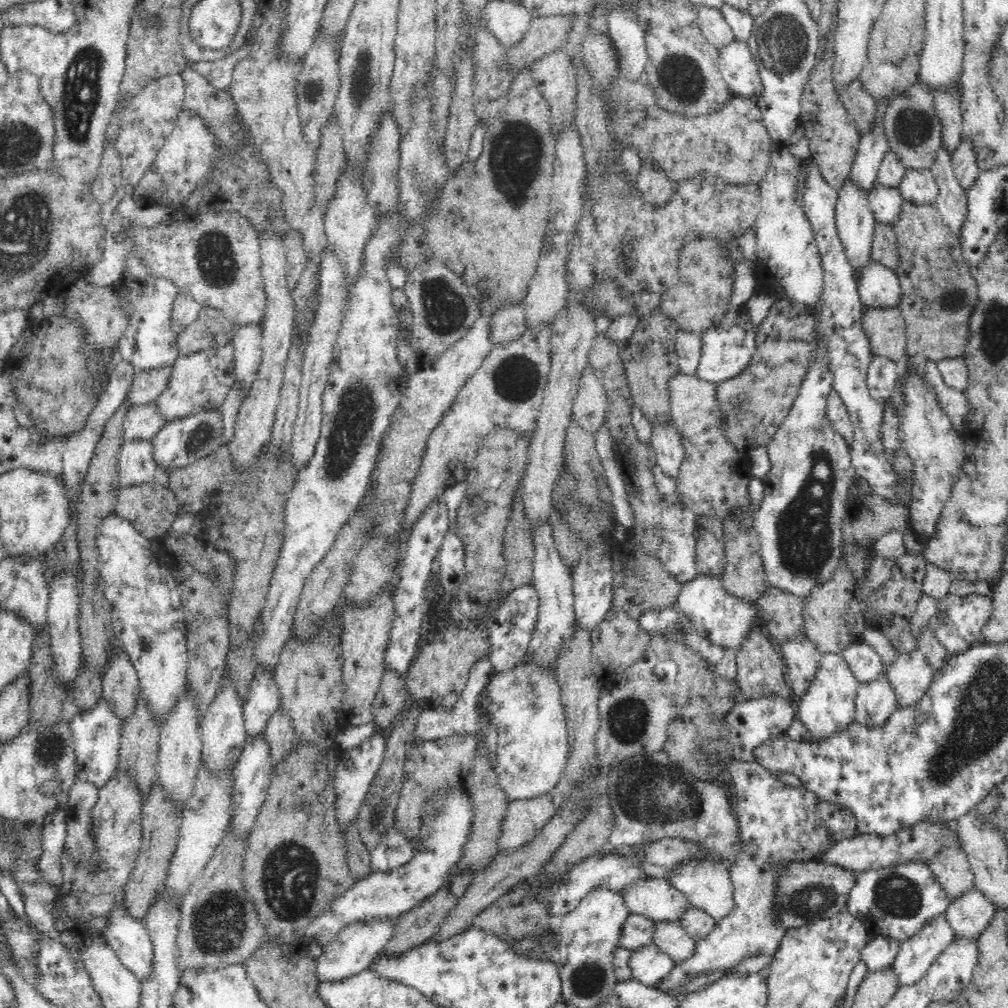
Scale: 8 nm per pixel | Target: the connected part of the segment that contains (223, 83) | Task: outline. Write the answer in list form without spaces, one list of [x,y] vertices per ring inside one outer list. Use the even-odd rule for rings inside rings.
[[[254,36],[253,40],[246,44],[244,44],[238,51],[234,51],[233,53],[230,53],[229,55],[226,55],[224,57],[217,58],[213,61],[195,61],[188,60],[188,65],[193,68],[196,72],[199,72],[206,80],[216,88],[222,90],[227,89],[231,85],[231,80],[233,79],[233,68],[236,66],[236,63],[239,60],[242,60],[244,57],[247,57],[249,46],[252,45],[252,42],[254,42]]]

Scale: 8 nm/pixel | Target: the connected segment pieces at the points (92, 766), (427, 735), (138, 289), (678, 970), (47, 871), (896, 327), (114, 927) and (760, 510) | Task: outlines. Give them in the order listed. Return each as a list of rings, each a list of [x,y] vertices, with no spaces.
[[[102,697],[97,703],[78,715],[70,722],[75,739],[75,752],[79,766],[78,778],[93,782],[100,790],[119,768],[121,742],[121,720],[112,710],[112,705]]]
[[[482,657],[481,659],[478,659],[474,663],[474,666],[471,666],[469,679],[468,682],[466,682],[467,685],[464,687],[464,690],[461,690],[461,697],[456,701],[455,707],[448,710],[448,712],[436,712],[434,710],[425,711],[420,717],[418,717],[418,723],[415,726],[416,738],[420,738],[424,741],[434,741],[456,734],[478,735],[482,733],[485,736],[486,747],[488,750],[488,761],[495,769],[496,762],[498,762],[496,760],[498,732],[496,731],[496,727],[490,724],[489,721],[482,720],[477,712],[480,696],[482,696],[485,686],[494,674],[496,674],[495,670],[488,658]]]
[[[131,258],[125,262],[121,279],[125,281],[127,302],[132,304],[134,313],[117,344],[118,358],[129,360],[136,370],[154,370],[166,368],[166,365],[173,368],[180,356],[177,334],[171,328],[171,315],[179,288],[167,279],[148,274],[139,261]]]
[[[736,761],[728,762],[726,768],[732,773],[734,780],[734,789],[736,791],[736,823],[740,827],[741,852],[739,853],[736,865],[729,868],[734,892],[734,908],[729,915],[716,921],[714,928],[701,939],[696,940],[694,954],[689,959],[675,961],[675,965],[668,975],[665,976],[657,985],[662,993],[667,996],[676,997],[682,986],[686,986],[690,980],[718,972],[718,970],[730,970],[736,968],[742,960],[750,956],[762,956],[762,954],[775,954],[786,934],[785,928],[777,923],[777,908],[775,905],[775,888],[777,887],[777,878],[781,870],[788,866],[790,862],[812,862],[820,863],[824,848],[828,848],[830,843],[842,839],[849,839],[857,832],[857,820],[853,812],[847,808],[840,808],[837,804],[820,801],[820,797],[808,791],[804,784],[799,788],[785,786],[776,775],[772,775],[769,770],[762,767],[758,762],[753,764]]]
[[[65,808],[47,814],[42,822],[42,857],[36,865],[49,884],[60,887],[63,882],[62,855],[65,848],[67,825]]]
[[[898,307],[864,308],[862,326],[868,335],[872,354],[903,363],[907,357],[907,332]]]
[[[121,903],[108,912],[103,937],[118,958],[142,982],[149,977],[153,965],[153,946],[142,922],[134,919]]]
[[[818,338],[818,348],[810,371],[802,382],[798,396],[792,403],[788,416],[779,424],[767,451],[770,457],[770,472],[762,479],[764,498],[753,514],[753,526],[759,536],[760,556],[762,558],[767,583],[777,589],[784,589],[804,600],[812,588],[832,578],[833,572],[841,562],[843,548],[841,536],[844,519],[847,516],[846,500],[850,486],[855,481],[855,468],[851,461],[851,445],[838,434],[828,420],[827,396],[834,389],[834,373],[827,361],[825,342]]]

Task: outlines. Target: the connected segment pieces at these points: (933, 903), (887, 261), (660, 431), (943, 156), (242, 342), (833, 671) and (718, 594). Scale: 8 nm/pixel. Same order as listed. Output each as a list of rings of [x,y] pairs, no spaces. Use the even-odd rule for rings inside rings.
[[[904,862],[886,868],[859,871],[855,878],[845,910],[858,917],[870,935],[900,942],[908,940],[924,923],[946,914],[951,903],[948,893],[936,880],[931,868],[922,862]]]
[[[875,222],[872,259],[893,271],[899,266],[900,256],[898,256],[897,238],[892,224]]]
[[[664,424],[656,428],[652,426],[652,433],[650,445],[657,454],[657,468],[675,481],[685,455],[680,433],[674,428],[674,424]]]
[[[944,146],[940,147],[931,171],[939,188],[935,205],[953,236],[959,239],[960,226],[965,221],[967,193],[955,179],[951,158],[950,151]]]
[[[250,323],[236,329],[236,334],[231,340],[235,352],[235,376],[236,382],[241,385],[242,400],[252,388],[256,374],[262,362],[262,330],[263,328]]]
[[[842,652],[822,655],[813,682],[806,689],[804,696],[795,702],[796,719],[807,729],[806,740],[828,740],[834,732],[842,732],[856,722],[855,698],[858,685],[858,679],[848,667]]]
[[[698,574],[684,583],[673,608],[690,617],[692,628],[700,636],[726,648],[738,650],[748,633],[760,626],[758,608],[746,599],[734,597],[724,588],[721,577],[710,574]]]

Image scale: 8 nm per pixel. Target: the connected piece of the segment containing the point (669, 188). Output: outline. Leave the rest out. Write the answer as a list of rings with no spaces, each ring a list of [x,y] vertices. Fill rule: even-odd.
[[[646,161],[641,163],[636,187],[642,199],[650,205],[663,205],[673,193],[676,184],[660,167]]]

